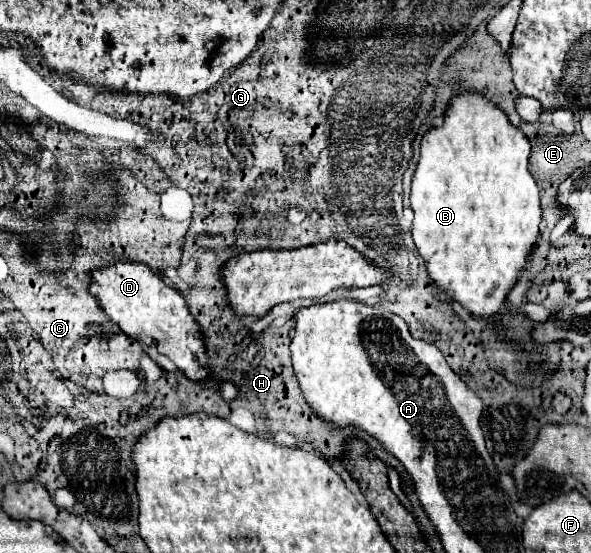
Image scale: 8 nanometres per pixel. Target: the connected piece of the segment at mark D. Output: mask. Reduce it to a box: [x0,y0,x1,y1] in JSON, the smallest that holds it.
[89,260,207,380]

